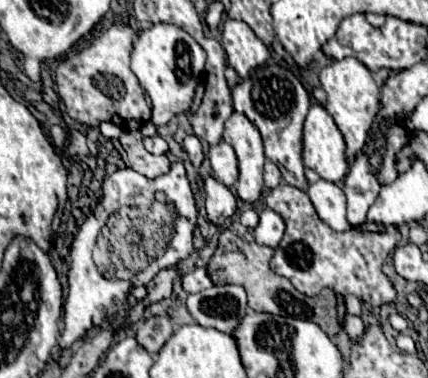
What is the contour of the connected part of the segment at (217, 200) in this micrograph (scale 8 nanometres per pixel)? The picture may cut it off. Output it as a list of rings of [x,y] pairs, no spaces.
[[[213,177],[205,179],[205,209],[213,225],[221,227],[225,219],[229,219],[235,213],[235,205],[237,197],[231,193],[229,187],[225,187]]]

